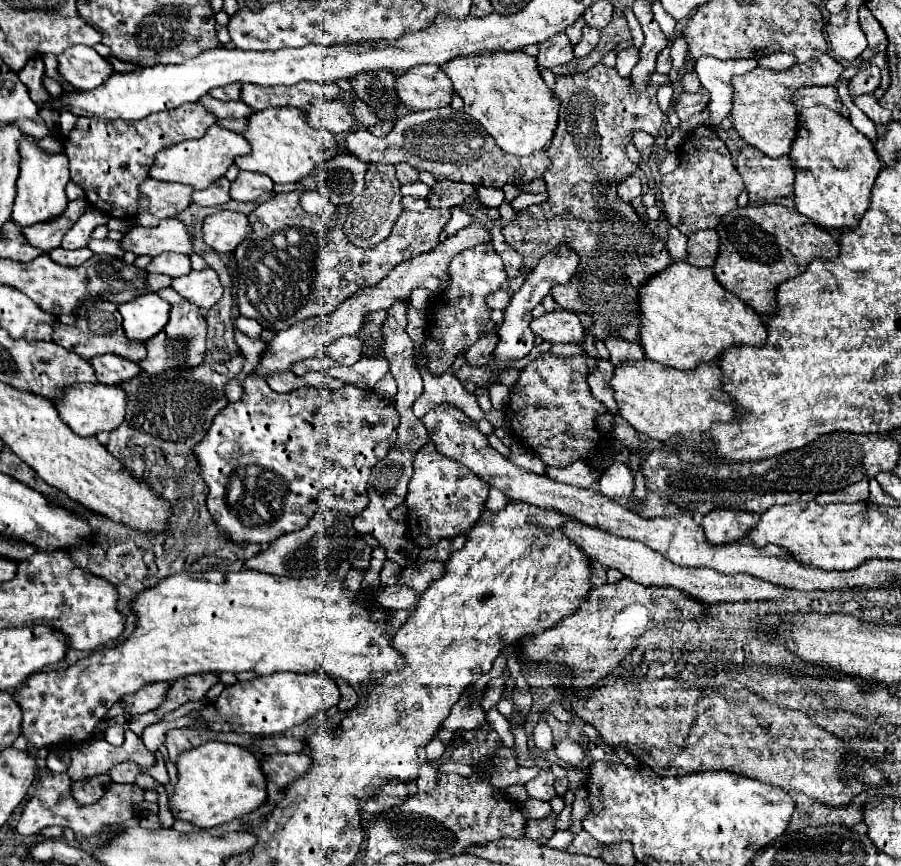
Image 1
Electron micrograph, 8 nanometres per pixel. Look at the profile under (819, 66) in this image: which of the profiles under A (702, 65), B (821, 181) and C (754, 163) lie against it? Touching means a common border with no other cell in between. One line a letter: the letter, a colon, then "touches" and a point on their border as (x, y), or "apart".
A: touches (732, 87)
B: touches (796, 133)
C: touches (764, 153)

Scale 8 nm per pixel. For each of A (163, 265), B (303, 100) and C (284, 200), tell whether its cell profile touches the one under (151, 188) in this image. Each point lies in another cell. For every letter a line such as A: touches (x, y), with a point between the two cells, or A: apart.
A: apart
B: apart
C: apart

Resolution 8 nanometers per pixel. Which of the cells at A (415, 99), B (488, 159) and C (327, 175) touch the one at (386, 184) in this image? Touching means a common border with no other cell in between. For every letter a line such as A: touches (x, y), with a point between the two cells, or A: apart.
A: apart
B: touches (382, 163)
C: touches (364, 184)

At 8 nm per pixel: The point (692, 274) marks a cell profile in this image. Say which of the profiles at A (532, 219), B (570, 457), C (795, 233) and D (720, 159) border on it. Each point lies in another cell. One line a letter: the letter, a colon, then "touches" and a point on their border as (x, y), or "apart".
A: touches (639, 297)
B: apart
C: touches (735, 294)
D: apart

